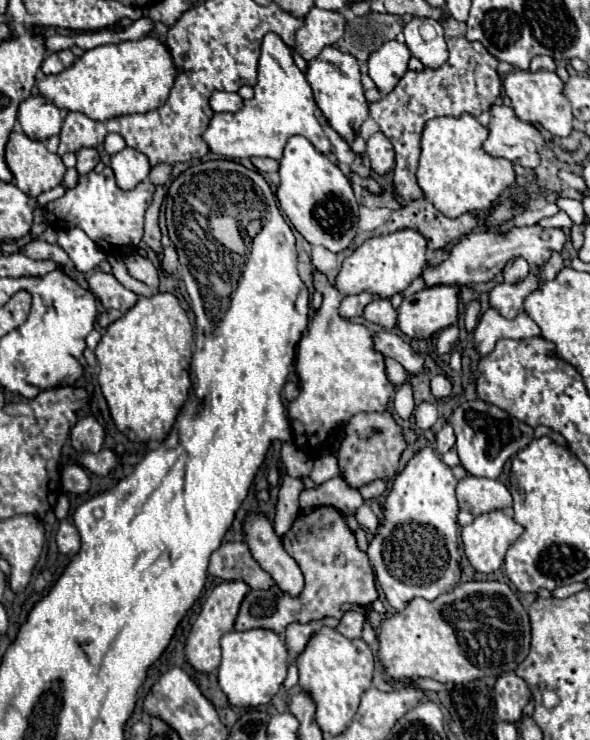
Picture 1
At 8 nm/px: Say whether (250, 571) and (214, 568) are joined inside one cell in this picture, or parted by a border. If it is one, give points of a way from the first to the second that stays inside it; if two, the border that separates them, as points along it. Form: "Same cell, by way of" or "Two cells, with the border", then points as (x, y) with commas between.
Same cell, by way of (217, 571)

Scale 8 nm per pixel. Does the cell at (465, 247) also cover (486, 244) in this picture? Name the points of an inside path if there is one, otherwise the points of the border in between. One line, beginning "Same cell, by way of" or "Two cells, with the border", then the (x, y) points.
Same cell, by way of (475, 247)

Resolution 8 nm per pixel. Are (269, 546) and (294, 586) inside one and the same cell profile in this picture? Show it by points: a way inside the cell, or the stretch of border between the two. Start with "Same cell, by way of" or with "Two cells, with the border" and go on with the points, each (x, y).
Same cell, by way of (288, 569)

